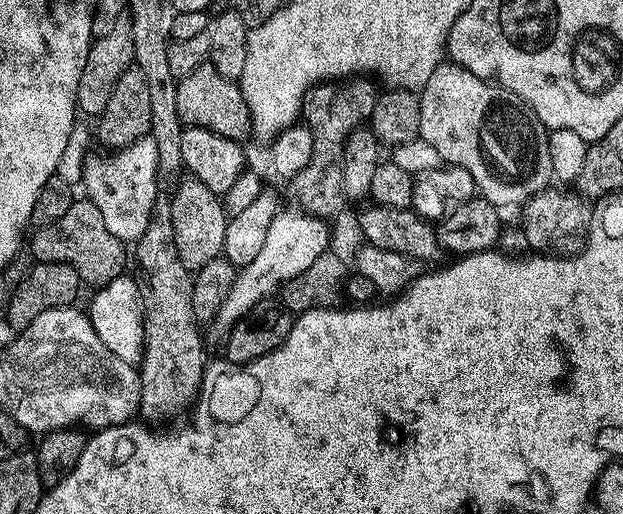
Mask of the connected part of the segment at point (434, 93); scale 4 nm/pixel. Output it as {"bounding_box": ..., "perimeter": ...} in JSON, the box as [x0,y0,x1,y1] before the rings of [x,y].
{"bounding_box":[419,62,529,210],"perimeter":[[[443,62],[435,66],[435,74],[427,78],[419,93],[420,139],[431,142],[431,146],[435,146],[435,154],[439,154],[446,165],[467,170],[475,182],[480,199],[501,210],[508,204],[524,205],[525,192],[529,192],[529,188],[505,188],[505,184],[497,184],[497,180],[485,172],[485,164],[477,160],[477,140],[469,140],[469,136],[457,136],[457,132],[473,132],[473,112],[481,112],[481,108],[485,108],[485,88],[477,88],[477,84],[453,84],[453,80],[473,80],[475,76],[461,64]]]}

